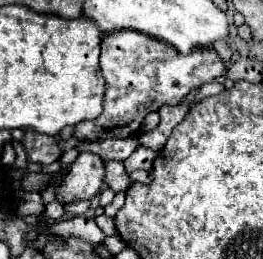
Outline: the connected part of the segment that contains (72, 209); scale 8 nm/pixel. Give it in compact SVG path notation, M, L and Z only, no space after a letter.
M79 200L64 207L65 213L62 217L63 220L67 220L67 211L69 217L80 216L90 208L89 200Z

